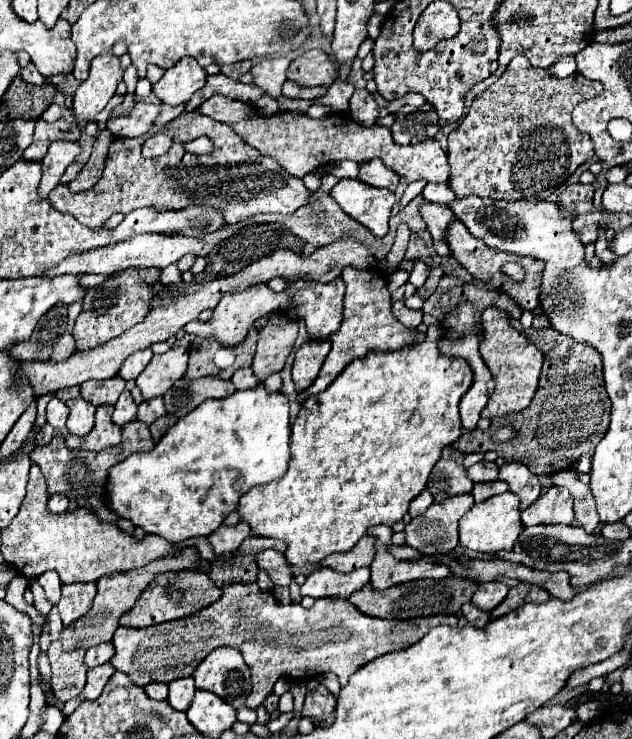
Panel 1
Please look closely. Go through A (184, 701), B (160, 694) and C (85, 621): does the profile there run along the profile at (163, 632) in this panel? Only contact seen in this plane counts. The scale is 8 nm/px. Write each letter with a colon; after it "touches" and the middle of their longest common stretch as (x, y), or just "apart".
A: touches (180, 678)
B: touches (156, 682)
C: touches (113, 633)

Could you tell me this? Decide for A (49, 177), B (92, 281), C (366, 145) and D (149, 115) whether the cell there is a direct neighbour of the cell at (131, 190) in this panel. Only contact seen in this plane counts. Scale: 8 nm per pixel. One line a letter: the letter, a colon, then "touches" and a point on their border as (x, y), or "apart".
A: touches (52, 188)
B: apart
C: touches (248, 144)
D: touches (127, 136)

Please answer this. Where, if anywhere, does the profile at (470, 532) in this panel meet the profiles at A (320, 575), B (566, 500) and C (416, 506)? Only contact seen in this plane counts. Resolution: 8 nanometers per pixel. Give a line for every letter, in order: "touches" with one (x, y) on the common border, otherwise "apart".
A: apart
B: touches (521, 519)
C: apart

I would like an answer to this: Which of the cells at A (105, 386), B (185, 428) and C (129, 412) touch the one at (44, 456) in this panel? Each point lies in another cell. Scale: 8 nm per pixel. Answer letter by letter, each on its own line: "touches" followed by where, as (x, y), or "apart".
A: apart
B: touches (110, 469)
C: touches (128, 422)

